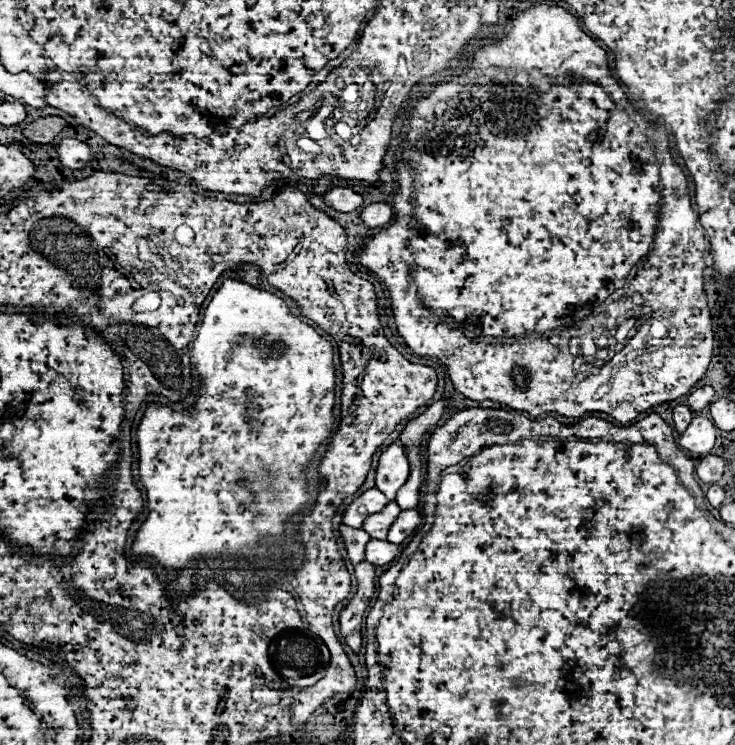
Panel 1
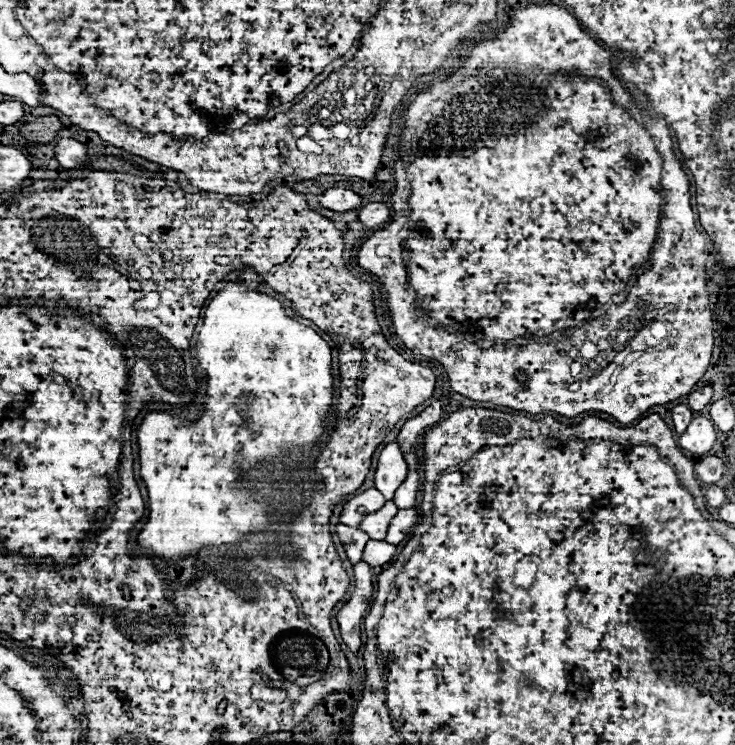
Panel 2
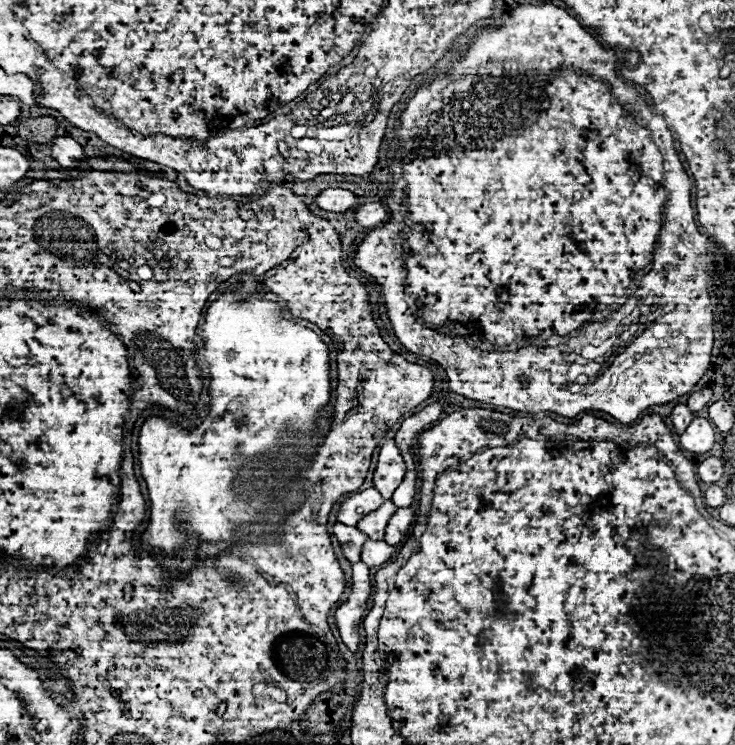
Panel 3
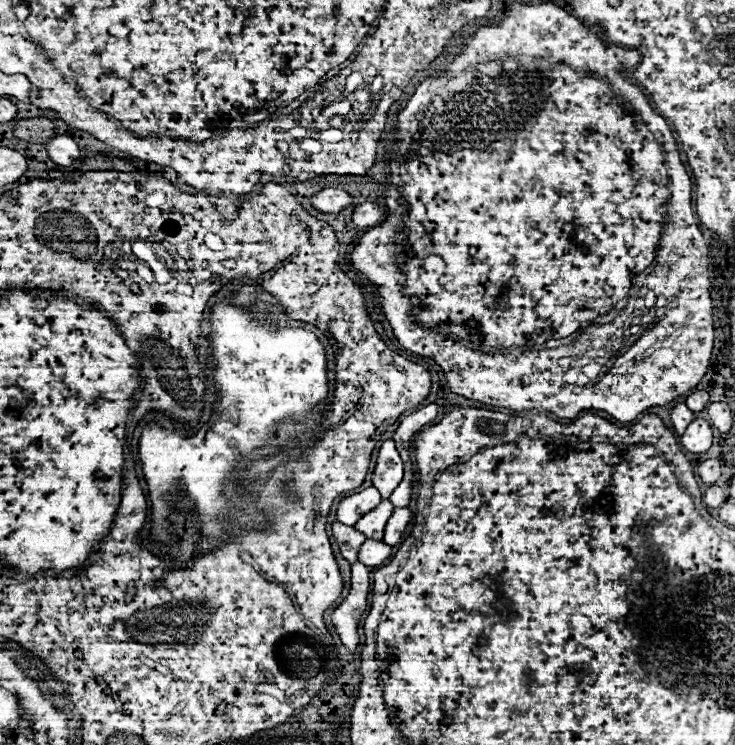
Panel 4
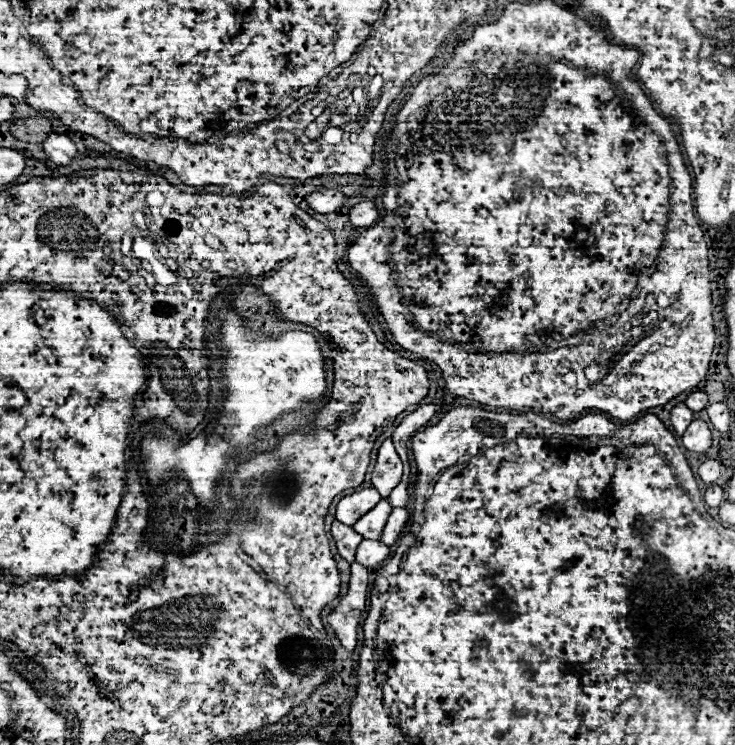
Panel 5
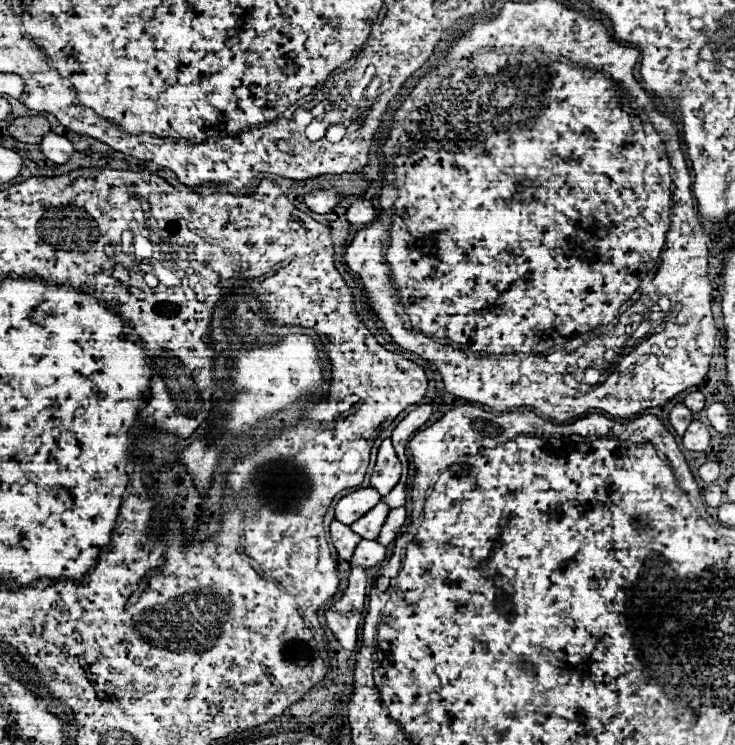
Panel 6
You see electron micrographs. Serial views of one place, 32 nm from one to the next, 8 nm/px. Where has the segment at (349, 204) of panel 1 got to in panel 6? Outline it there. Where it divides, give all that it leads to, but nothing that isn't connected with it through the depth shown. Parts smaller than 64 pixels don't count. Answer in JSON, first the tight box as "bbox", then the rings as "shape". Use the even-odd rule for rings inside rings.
{"bbox":[304,190,342,214],"shape":[[[312,190],[304,196],[304,202],[316,214],[330,214],[342,202],[342,196],[334,190]]]}

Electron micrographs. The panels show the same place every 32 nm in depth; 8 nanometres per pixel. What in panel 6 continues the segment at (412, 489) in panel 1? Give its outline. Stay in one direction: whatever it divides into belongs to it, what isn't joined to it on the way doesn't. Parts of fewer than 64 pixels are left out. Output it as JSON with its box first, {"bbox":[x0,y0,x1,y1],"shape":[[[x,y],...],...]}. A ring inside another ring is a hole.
{"bbox":[382,480,406,508],"shape":[[[400,480],[388,496],[382,496],[382,502],[386,502],[390,508],[404,506],[406,504],[406,480]]]}

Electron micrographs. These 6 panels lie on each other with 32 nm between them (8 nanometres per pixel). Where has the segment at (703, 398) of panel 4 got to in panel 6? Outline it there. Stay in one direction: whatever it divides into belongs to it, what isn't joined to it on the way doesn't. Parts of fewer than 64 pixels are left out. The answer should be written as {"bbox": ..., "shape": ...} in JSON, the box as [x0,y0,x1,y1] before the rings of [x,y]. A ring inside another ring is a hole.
{"bbox":[684,392,706,412],"shape":[[[692,392],[684,398],[684,404],[692,410],[692,412],[700,412],[706,406],[706,396],[702,392]]]}

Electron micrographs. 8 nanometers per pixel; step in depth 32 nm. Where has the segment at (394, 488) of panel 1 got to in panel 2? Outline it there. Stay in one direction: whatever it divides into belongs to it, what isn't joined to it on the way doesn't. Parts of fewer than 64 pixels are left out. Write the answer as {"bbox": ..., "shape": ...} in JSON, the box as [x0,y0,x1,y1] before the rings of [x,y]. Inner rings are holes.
{"bbox":[374,442,408,500],"shape":[[[396,442],[386,444],[378,458],[378,468],[374,476],[374,484],[386,496],[386,500],[394,498],[394,492],[406,480],[406,472],[408,472],[408,464],[402,456],[400,446]]]}

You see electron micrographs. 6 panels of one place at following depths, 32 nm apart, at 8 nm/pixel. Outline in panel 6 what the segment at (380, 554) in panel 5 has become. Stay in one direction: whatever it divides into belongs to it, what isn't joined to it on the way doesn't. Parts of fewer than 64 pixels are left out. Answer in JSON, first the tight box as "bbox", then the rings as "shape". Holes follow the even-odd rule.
{"bbox":[352,540,388,568],"shape":[[[362,540],[358,544],[358,548],[354,550],[354,558],[352,558],[352,566],[364,566],[364,568],[370,568],[370,566],[376,566],[378,562],[382,562],[388,554],[388,548],[378,544],[376,540]]]}

